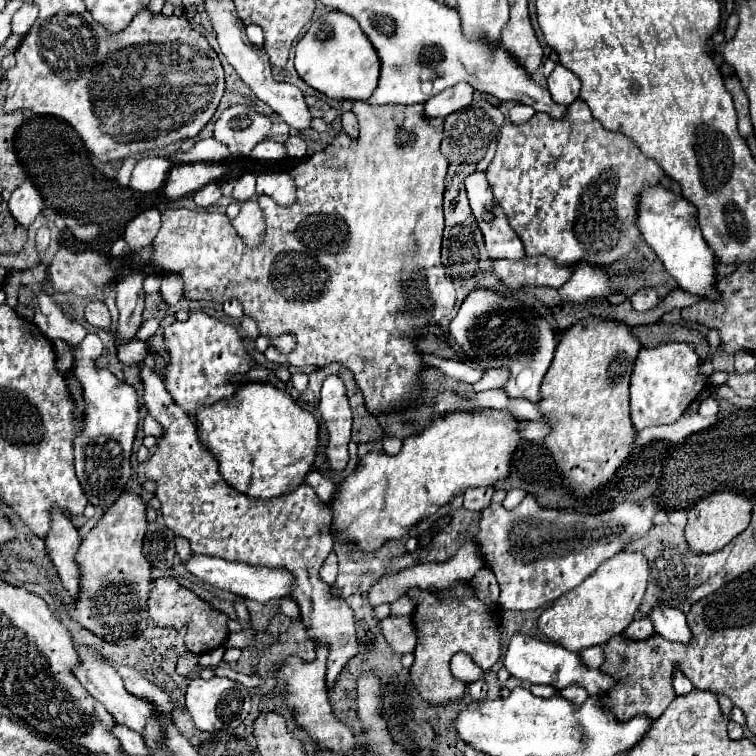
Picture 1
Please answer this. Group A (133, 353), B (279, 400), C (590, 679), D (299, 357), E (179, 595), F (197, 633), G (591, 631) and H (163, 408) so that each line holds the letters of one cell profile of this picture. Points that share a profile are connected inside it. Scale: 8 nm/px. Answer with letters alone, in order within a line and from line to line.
A
B
C
D
E F
G
H

